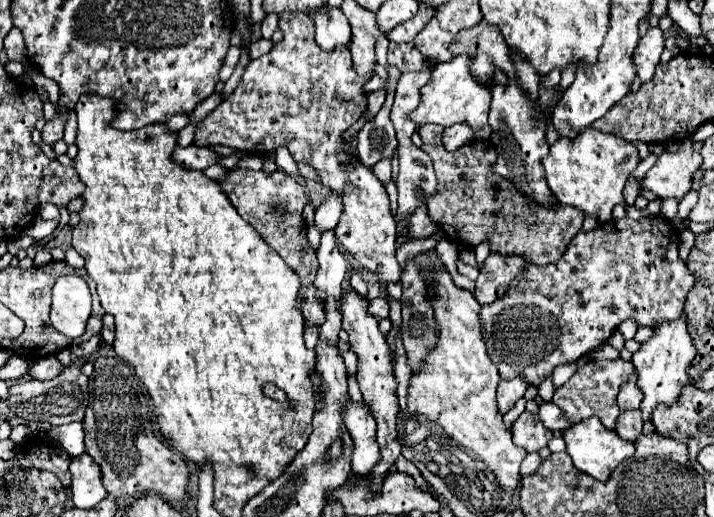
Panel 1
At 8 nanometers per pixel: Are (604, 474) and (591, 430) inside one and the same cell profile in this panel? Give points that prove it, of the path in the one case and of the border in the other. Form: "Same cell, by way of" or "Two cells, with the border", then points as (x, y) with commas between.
Same cell, by way of (597, 452)

